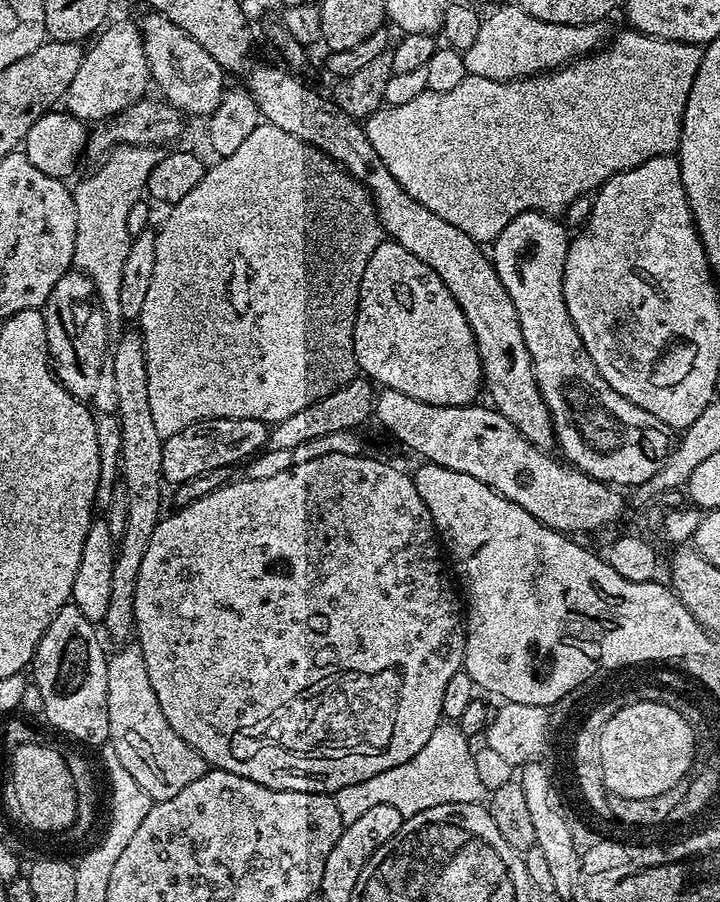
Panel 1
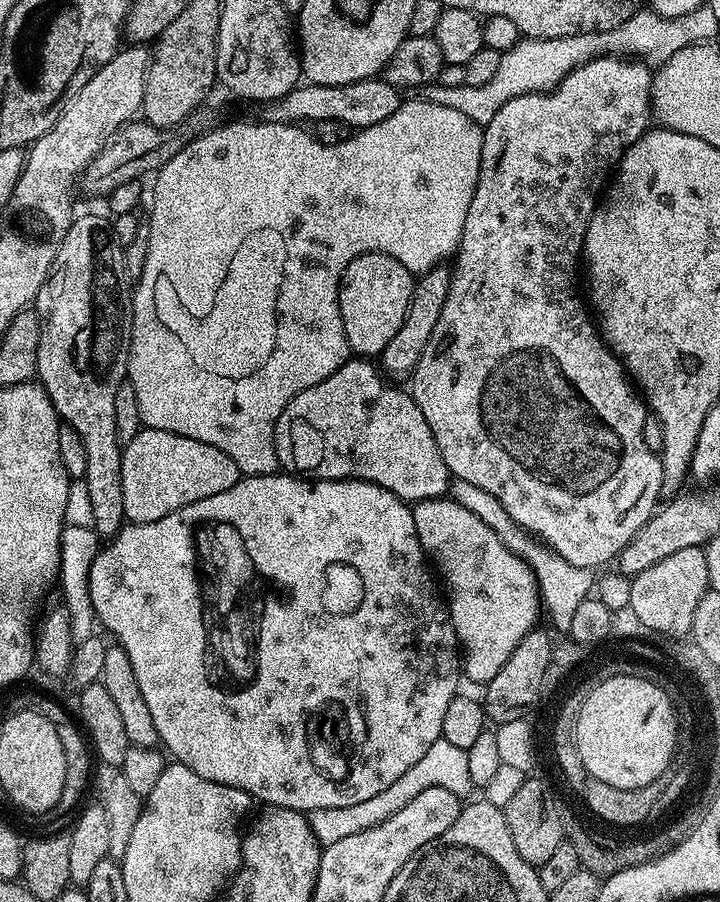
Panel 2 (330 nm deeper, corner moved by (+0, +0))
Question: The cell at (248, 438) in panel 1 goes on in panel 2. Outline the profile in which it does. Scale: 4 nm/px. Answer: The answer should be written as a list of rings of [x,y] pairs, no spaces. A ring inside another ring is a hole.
[[[350,358],[330,378],[318,382],[318,386],[310,386],[310,390],[302,390],[282,410],[282,414],[276,419],[276,429],[274,430],[274,446],[276,447],[276,457],[280,463],[280,468],[285,473],[295,474],[301,478],[311,478],[314,480],[365,480],[374,482],[386,490],[390,490],[405,502],[415,502],[417,500],[439,500],[449,491],[450,473],[442,454],[438,450],[438,442],[434,442],[434,430],[430,430],[430,422],[422,415],[422,410],[418,410],[416,399],[412,397],[411,391],[397,386],[371,359]]]

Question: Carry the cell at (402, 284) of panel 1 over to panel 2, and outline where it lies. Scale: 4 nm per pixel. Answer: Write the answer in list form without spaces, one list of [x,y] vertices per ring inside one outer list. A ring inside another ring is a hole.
[[[367,252],[346,266],[340,279],[338,302],[349,349],[357,357],[379,357],[386,342],[398,334],[398,326],[402,326],[402,318],[406,318],[415,285],[413,272],[396,254]]]

